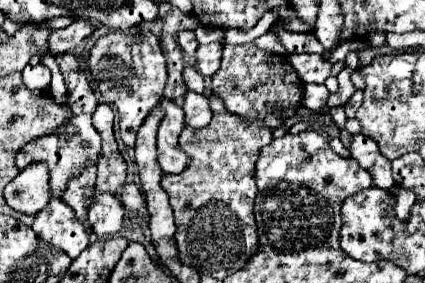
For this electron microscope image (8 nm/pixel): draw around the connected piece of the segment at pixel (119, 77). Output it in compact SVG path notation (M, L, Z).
M131 27L129 31L115 31L97 39L97 45L91 49L87 63L99 85L101 101L109 103L119 113L119 129L133 131L121 133L125 147L135 147L137 129L149 115L149 111L161 101L163 89L167 83L165 57L159 45L159 37L145 27Z

